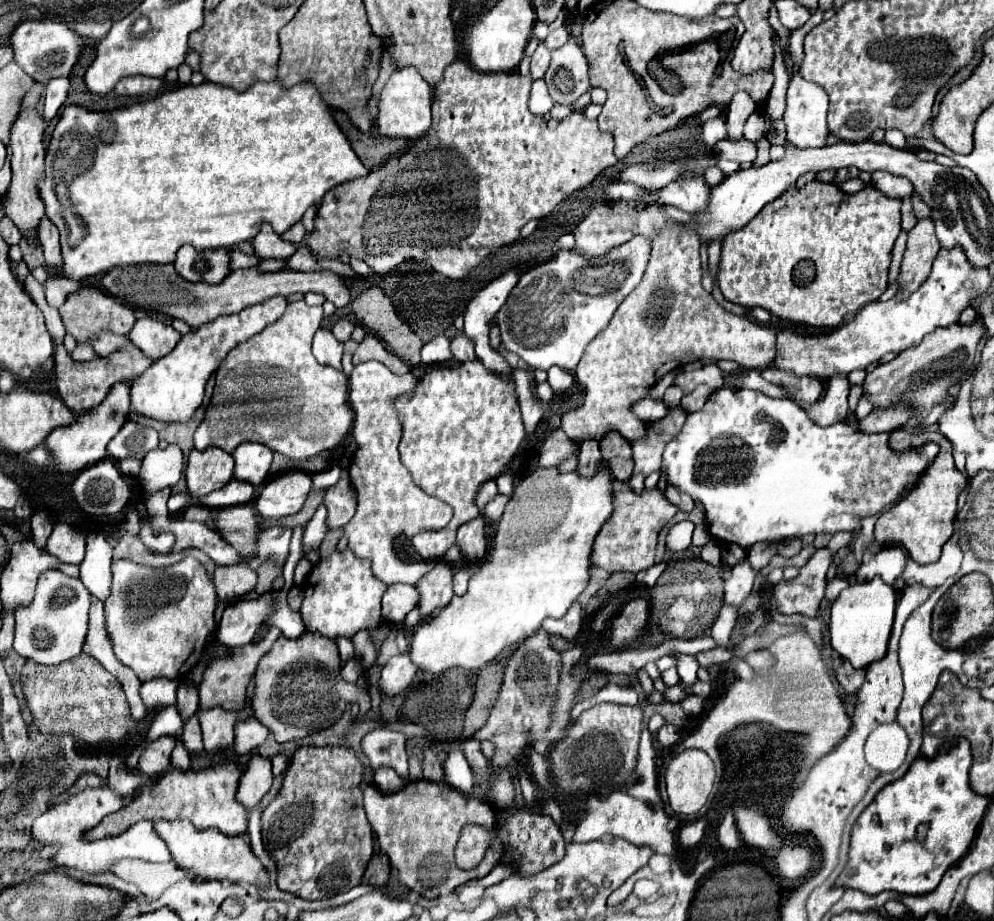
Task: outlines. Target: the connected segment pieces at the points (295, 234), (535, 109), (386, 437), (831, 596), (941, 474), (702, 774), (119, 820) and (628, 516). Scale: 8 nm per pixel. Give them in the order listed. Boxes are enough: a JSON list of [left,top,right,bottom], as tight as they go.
[[282,222,306,244],[528,80,554,116],[344,362,452,584],[826,577,848,602],[874,428,968,564],[666,748,714,814],[86,760,248,838],[590,478,678,572]]

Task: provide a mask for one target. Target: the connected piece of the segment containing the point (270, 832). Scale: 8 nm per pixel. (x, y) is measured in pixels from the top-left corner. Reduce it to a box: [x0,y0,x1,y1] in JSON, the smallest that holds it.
[262,746,374,900]

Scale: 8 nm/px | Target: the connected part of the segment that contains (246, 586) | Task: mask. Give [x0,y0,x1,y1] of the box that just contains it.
[212,562,256,602]

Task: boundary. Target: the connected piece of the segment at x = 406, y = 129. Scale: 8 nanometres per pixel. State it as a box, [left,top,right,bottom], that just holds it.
[378,66,432,140]

